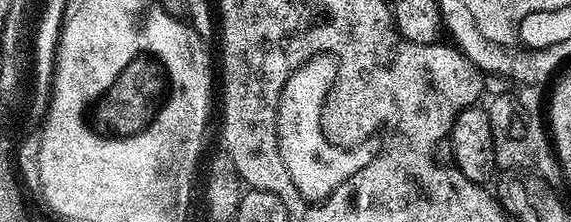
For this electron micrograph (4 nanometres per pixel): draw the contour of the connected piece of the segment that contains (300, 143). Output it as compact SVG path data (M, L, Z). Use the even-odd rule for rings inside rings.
M311 59L308 60L303 67L296 69L288 77L278 102L278 148L286 165L286 171L290 175L293 190L297 194L299 191L308 201L326 199L341 183L348 181L348 177L360 173L360 169L364 169L364 165L368 165L368 161L372 161L376 150L375 144L370 141L362 142L355 147L337 147L324 137L321 126L316 122L318 93L323 79L324 71L320 64Z

